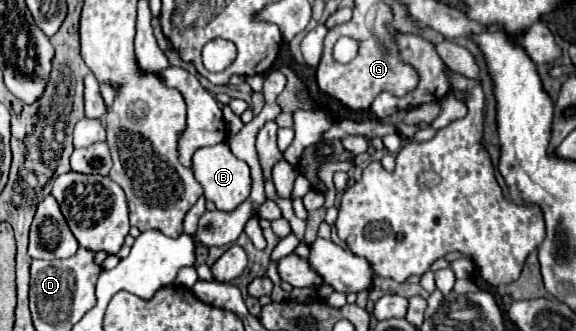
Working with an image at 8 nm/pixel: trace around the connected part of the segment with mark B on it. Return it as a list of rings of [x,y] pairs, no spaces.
[[[221,142],[215,146],[205,146],[199,148],[193,154],[193,174],[197,178],[197,182],[203,186],[203,194],[207,200],[213,200],[217,210],[233,210],[235,206],[239,206],[251,192],[251,178],[249,178],[249,166],[235,158],[229,144]]]

